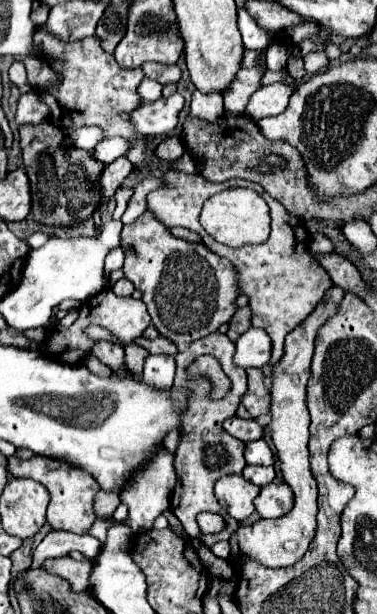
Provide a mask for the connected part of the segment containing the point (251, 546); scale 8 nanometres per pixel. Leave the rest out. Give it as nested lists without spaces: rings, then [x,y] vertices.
[[[331,286],[325,296],[319,300],[315,310],[285,338],[285,354],[281,362],[275,366],[275,378],[271,388],[271,414],[273,422],[271,426],[271,438],[275,442],[279,460],[281,460],[281,472],[285,482],[291,486],[295,494],[295,506],[289,514],[275,520],[259,520],[251,526],[241,526],[235,536],[231,536],[231,560],[241,562],[241,558],[255,560],[267,568],[289,568],[291,564],[299,562],[303,554],[309,550],[311,540],[315,538],[317,528],[317,484],[309,470],[309,412],[305,406],[305,386],[311,374],[311,356],[315,348],[315,334],[321,328],[321,324],[327,322],[327,318],[335,316],[339,312],[339,300],[343,298],[343,290],[337,286]]]

